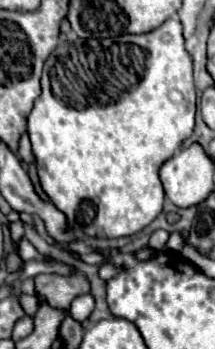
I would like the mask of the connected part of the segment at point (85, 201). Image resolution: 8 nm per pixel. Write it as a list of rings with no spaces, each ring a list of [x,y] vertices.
[[[166,19],[154,31],[136,37],[64,41],[48,57],[42,95],[28,115],[28,135],[42,189],[68,217],[74,231],[100,237],[134,235],[158,217],[164,203],[158,169],[194,131],[196,89],[192,71],[192,57],[184,47],[178,19]]]

